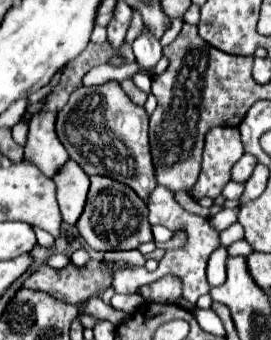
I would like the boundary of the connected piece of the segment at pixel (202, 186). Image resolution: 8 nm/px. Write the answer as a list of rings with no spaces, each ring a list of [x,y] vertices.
[[[216,126],[206,134],[202,170],[190,196],[198,202],[204,196],[218,198],[224,184],[230,180],[230,168],[244,154],[240,134],[236,128]]]

